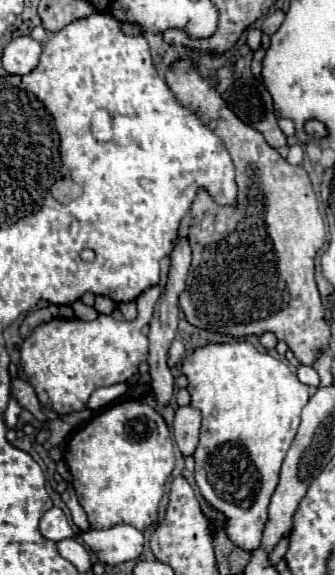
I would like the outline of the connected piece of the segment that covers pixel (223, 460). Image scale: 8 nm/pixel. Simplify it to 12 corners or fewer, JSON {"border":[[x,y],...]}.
{"border":[[243,338],[183,361],[199,491],[259,549],[311,397]]}

